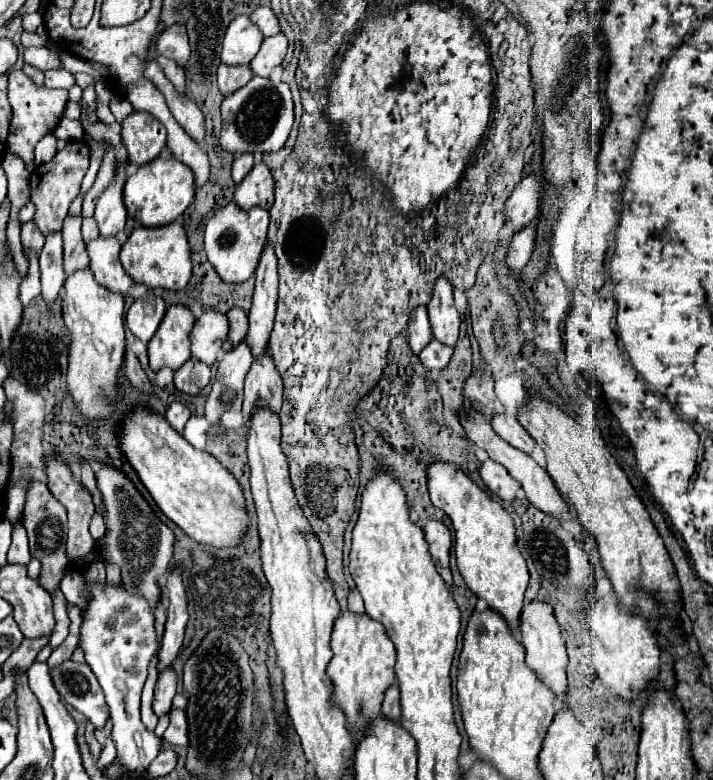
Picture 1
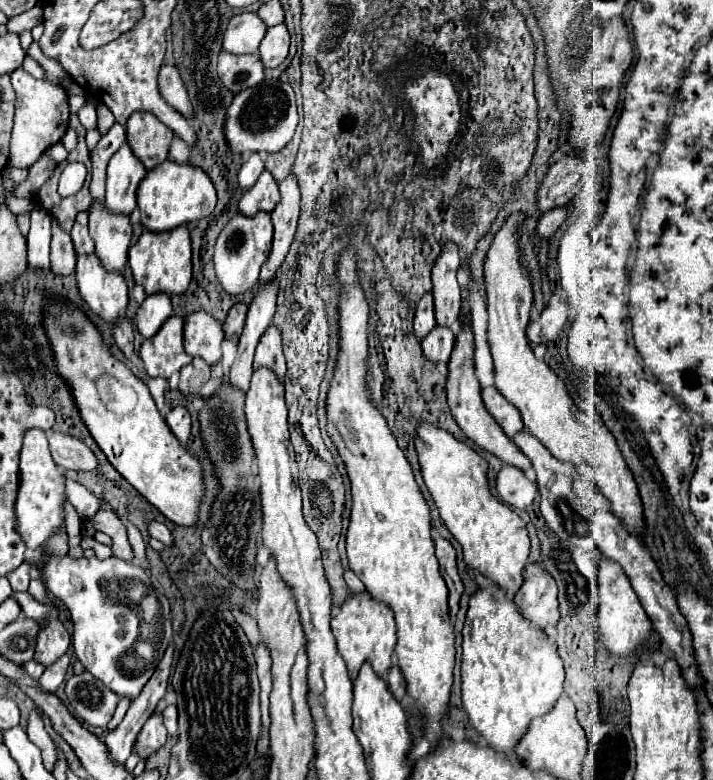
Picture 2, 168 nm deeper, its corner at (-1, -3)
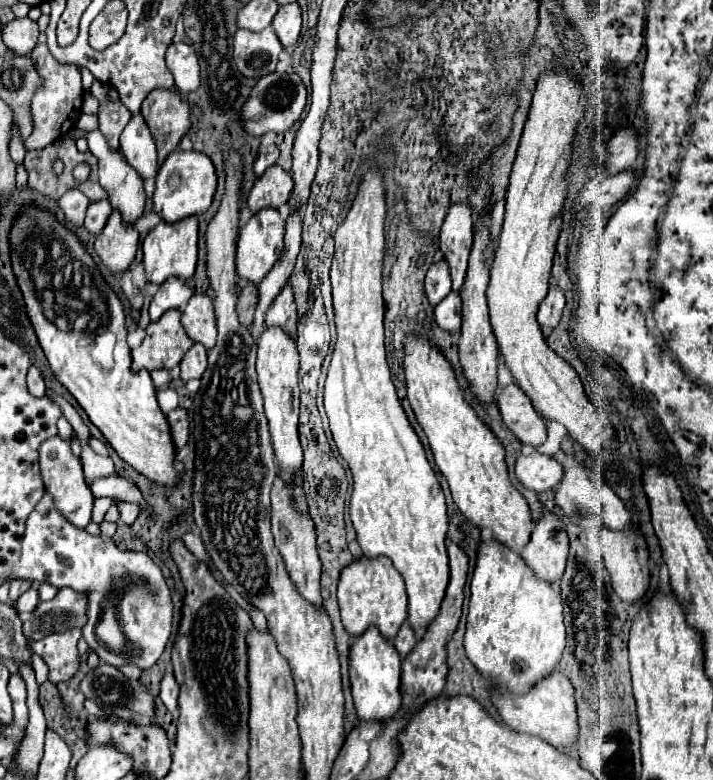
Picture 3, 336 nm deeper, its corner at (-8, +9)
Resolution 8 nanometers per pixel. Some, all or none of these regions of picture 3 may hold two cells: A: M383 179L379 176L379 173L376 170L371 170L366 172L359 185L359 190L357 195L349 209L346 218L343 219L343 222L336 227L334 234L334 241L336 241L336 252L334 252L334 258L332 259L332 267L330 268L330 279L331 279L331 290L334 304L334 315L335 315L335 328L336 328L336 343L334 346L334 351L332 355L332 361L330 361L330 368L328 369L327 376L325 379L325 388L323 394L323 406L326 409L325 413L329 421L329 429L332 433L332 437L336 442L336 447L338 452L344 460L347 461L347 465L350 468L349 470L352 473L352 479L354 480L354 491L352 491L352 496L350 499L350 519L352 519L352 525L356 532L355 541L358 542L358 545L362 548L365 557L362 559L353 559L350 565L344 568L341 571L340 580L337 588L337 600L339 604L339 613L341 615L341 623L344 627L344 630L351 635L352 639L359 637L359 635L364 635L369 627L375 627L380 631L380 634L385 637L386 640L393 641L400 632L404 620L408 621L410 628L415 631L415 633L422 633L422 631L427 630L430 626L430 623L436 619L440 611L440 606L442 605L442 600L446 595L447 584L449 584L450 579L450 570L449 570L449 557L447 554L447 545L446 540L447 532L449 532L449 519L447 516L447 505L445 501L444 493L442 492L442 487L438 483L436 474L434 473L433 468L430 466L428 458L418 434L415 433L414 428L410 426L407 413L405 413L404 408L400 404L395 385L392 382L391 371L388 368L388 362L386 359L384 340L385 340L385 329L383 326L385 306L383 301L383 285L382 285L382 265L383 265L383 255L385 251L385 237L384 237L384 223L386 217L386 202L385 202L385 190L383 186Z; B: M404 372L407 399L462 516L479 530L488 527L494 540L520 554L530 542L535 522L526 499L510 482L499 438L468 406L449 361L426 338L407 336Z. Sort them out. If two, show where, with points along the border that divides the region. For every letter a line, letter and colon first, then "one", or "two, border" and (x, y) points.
A: two, border (365, 557), (384, 556), (399, 573), (407, 597), (407, 619)
B: one

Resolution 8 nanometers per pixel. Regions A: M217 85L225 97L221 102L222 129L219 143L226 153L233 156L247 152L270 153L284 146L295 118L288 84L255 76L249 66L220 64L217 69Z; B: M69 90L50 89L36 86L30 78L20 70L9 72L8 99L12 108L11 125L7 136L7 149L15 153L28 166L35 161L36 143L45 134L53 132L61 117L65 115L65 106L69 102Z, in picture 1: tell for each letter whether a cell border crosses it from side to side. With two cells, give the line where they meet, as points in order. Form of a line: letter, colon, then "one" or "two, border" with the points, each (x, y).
A: two, border (254, 76), (239, 88), (225, 97)
B: one

